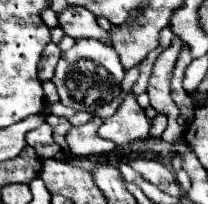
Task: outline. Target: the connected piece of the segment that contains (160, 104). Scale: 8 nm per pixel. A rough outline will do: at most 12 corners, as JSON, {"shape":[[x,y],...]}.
{"shape":[[173,38],[149,80],[151,106],[169,118],[161,138],[177,144],[183,128],[171,76],[185,42]]}

